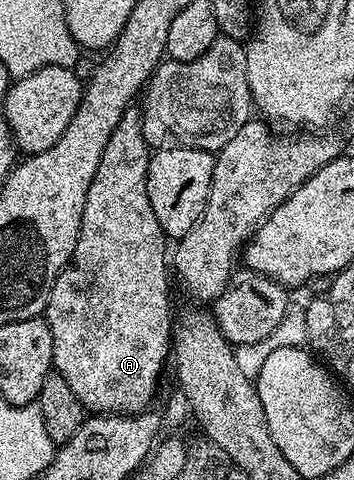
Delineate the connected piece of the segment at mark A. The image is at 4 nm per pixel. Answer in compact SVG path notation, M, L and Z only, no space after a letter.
M129 109L122 121L118 121L118 129L110 133L110 141L106 141L106 149L102 149L102 161L98 161L98 169L94 173L94 181L90 181L90 193L86 193L86 209L82 209L82 225L78 233L78 241L74 245L74 253L68 260L58 278L52 282L50 297L46 308L48 328L54 341L52 365L55 374L66 377L74 397L82 401L85 412L98 415L139 415L140 412L149 410L153 406L152 398L160 387L160 374L164 371L164 362L170 359L170 344L174 330L174 311L172 303L168 300L168 275L170 279L170 259L164 255L166 236L162 225L158 225L158 217L154 217L154 209L150 206L150 197L146 193L146 177L148 176L148 160L150 148L144 139L142 125L140 124L141 112Z

